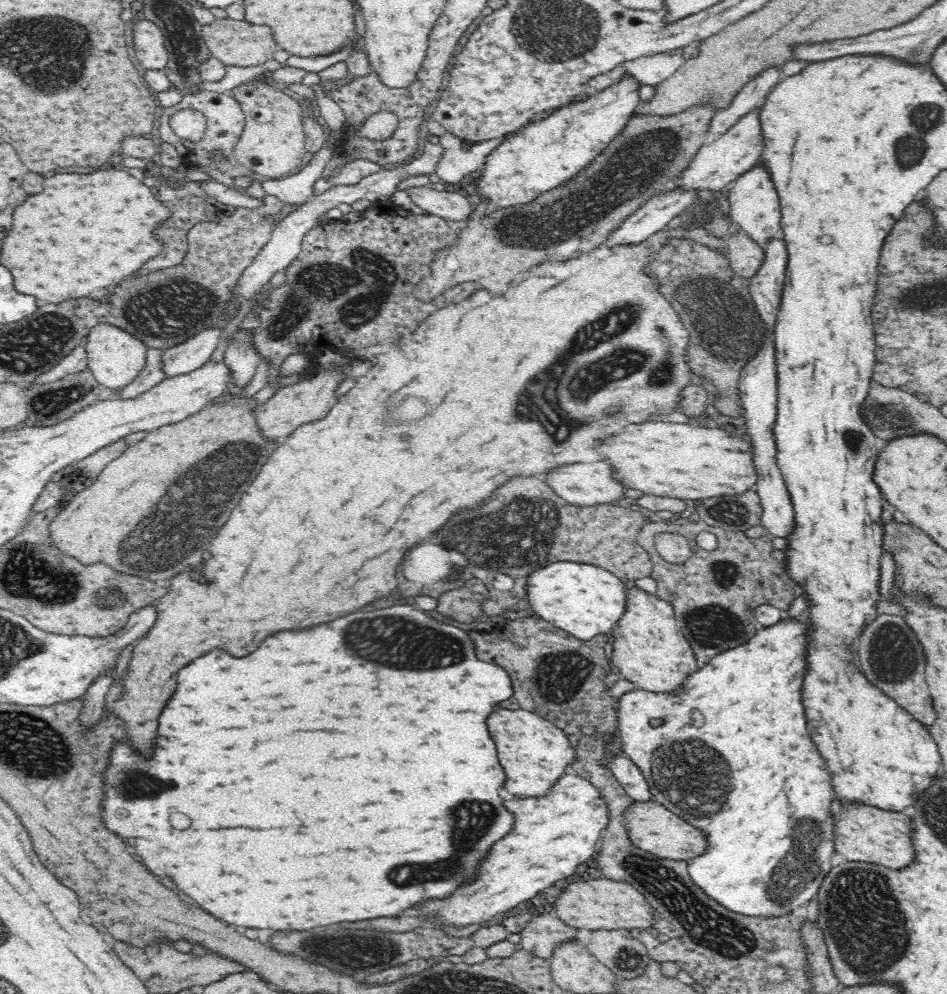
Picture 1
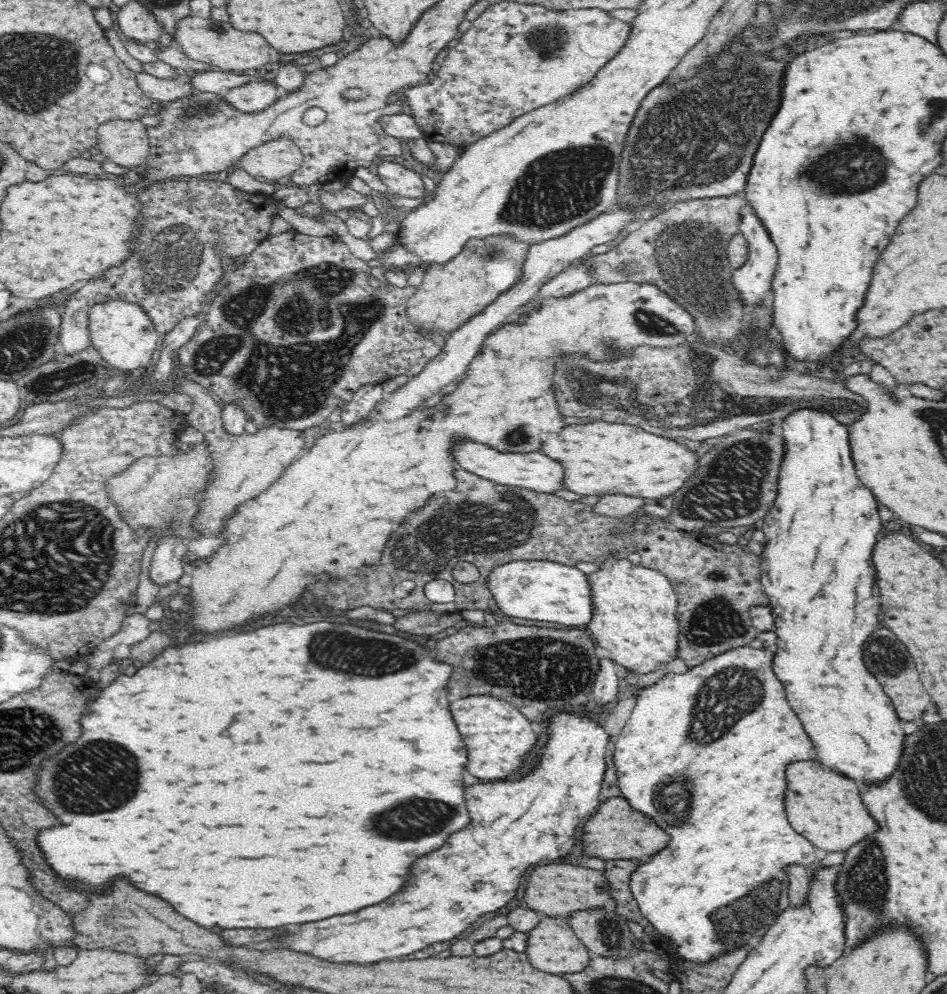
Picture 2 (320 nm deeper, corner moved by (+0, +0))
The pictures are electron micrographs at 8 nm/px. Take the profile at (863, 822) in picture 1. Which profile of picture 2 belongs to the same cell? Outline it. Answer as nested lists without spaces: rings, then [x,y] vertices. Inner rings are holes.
[[[815,758],[812,762],[805,761],[792,766],[792,784],[789,786],[792,786],[792,790],[784,796],[784,805],[791,826],[820,850],[848,852],[870,834],[880,831],[880,824],[864,805],[863,787],[827,767],[820,766]]]

